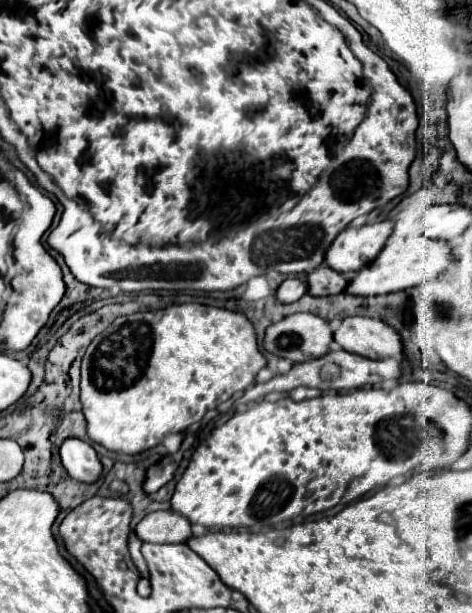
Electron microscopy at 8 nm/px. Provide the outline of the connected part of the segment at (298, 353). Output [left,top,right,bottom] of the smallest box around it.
[264,314,334,362]

